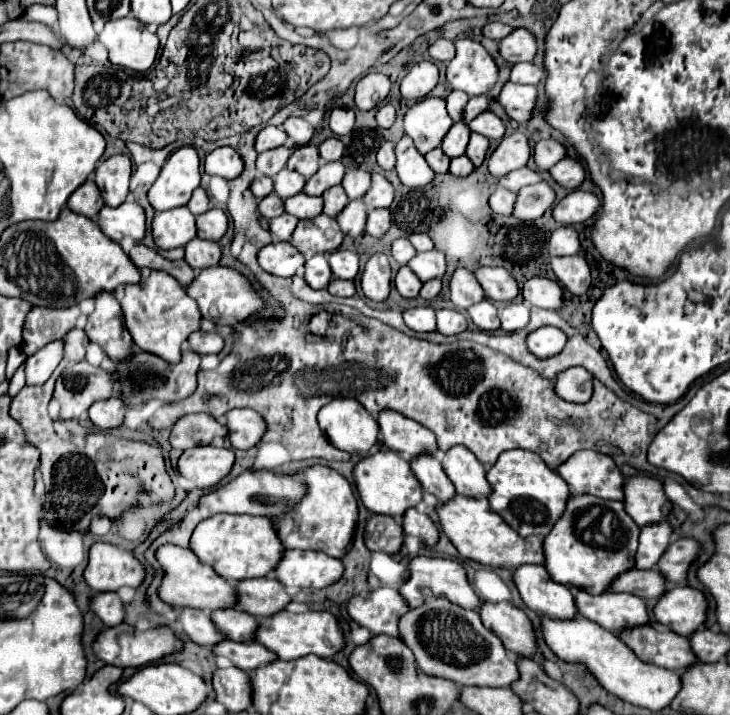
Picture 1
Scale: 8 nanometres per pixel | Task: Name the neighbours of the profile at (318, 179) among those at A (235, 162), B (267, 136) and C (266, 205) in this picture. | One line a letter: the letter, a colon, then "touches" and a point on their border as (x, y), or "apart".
A: apart
B: apart
C: apart

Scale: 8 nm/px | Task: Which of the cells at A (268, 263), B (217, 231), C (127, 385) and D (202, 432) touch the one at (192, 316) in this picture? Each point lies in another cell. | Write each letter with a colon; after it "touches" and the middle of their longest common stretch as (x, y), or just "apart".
A: apart
B: apart
C: touches (163, 358)
D: apart

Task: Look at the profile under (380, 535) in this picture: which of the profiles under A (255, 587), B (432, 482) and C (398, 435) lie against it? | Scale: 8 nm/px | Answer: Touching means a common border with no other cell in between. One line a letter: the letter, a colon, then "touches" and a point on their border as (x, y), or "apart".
A: apart
B: apart
C: apart

